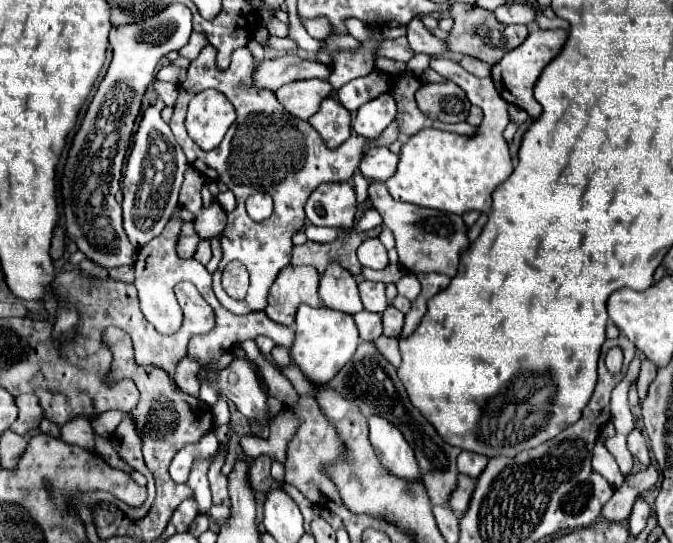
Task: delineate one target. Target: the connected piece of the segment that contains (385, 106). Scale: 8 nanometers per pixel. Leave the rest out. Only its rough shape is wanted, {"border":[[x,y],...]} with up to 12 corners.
{"border":[[390,90],[364,104],[352,128],[378,138],[396,116]]}

